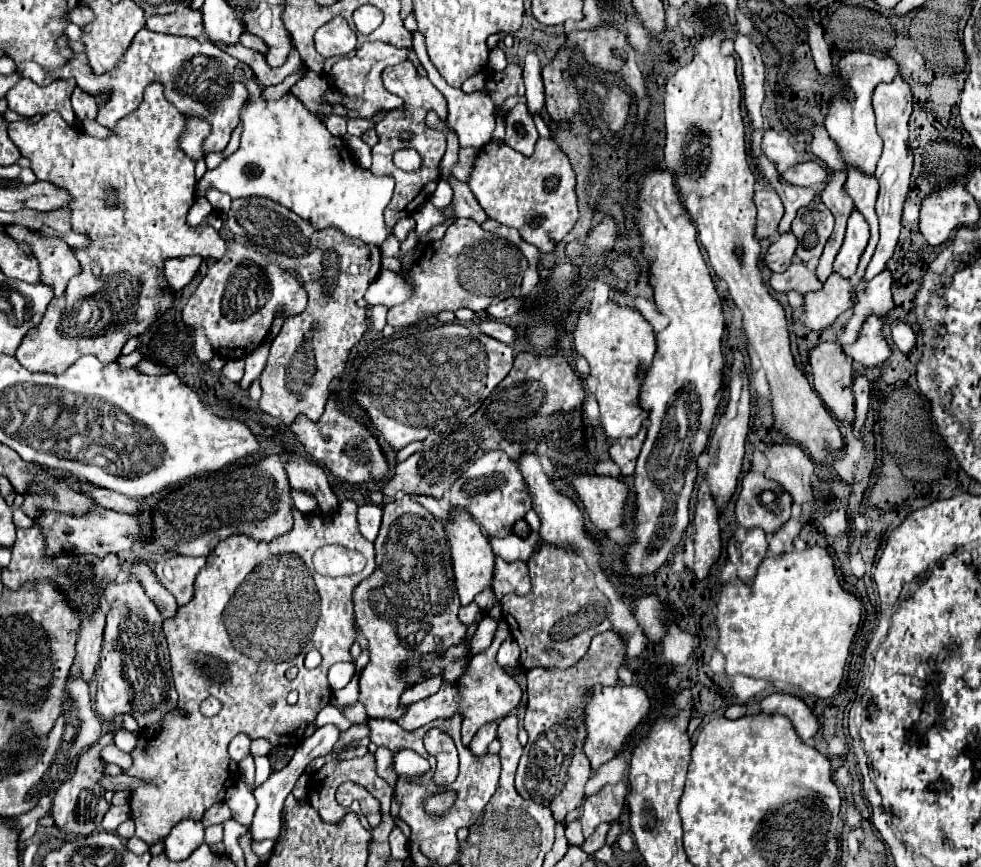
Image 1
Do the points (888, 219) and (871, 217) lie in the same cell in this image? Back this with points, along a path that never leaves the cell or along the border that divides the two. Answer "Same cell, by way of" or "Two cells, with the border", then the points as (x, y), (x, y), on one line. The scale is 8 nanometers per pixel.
Two cells, with the border (864, 279), (867, 266), (875, 253), (875, 248), (880, 238), (878, 216), (876, 213), (879, 185), (877, 177), (874, 175)

